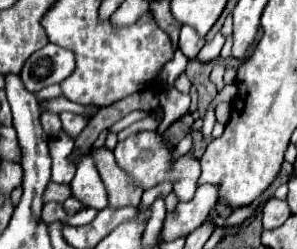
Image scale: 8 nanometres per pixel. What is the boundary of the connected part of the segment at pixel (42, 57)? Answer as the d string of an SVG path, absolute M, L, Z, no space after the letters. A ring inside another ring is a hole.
M48 43L40 51L32 53L28 57L28 63L24 65L20 77L24 79L24 85L28 91L36 93L42 87L54 85L64 81L74 71L76 57L66 47Z

